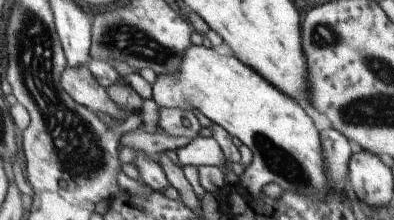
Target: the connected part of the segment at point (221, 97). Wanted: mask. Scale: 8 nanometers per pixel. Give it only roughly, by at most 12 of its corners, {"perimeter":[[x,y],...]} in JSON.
{"perimeter":[[190,43],[158,107],[199,111],[250,149],[236,178],[320,200],[319,136],[235,56]]}

